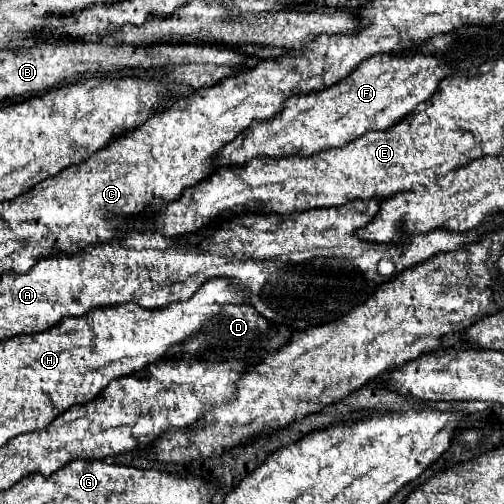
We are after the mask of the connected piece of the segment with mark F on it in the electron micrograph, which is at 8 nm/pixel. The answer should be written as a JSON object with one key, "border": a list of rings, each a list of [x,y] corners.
{"border":[[[379,53],[365,59],[351,75],[321,91],[299,93],[285,101],[283,113],[267,121],[253,121],[235,141],[225,145],[219,165],[243,165],[253,157],[313,155],[321,149],[343,147],[367,131],[385,131],[409,115],[419,103],[427,101],[451,67],[437,55],[391,55]]]}

